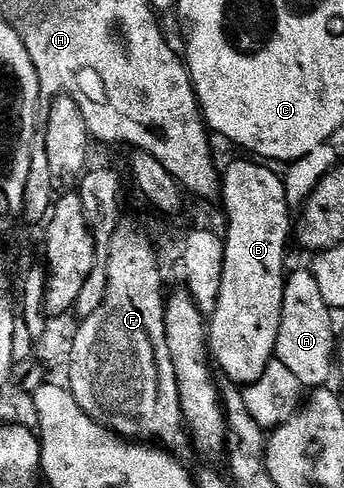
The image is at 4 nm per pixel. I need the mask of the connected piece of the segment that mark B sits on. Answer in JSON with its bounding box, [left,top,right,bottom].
[208,162,292,388]

